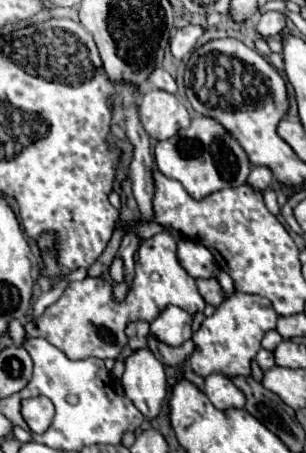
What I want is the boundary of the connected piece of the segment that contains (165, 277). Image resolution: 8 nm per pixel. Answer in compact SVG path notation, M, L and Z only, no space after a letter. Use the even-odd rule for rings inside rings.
M158 233L152 239L140 243L136 273L128 295L110 305L110 283L102 277L86 277L84 281L72 281L62 297L46 307L46 311L24 325L28 337L42 337L50 345L58 347L68 359L116 359L126 343L126 325L134 321L152 323L168 305L176 305L188 313L202 309L202 297L194 279L182 269L176 257L178 239L170 233Z

